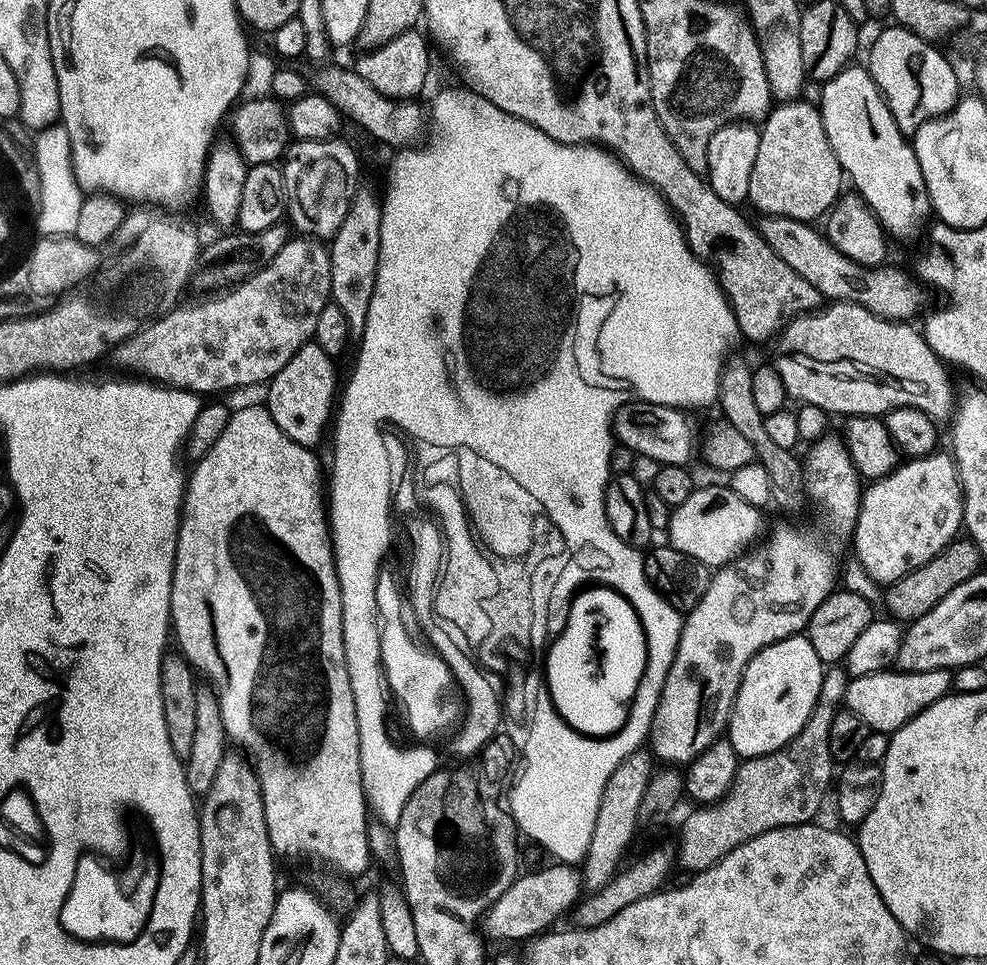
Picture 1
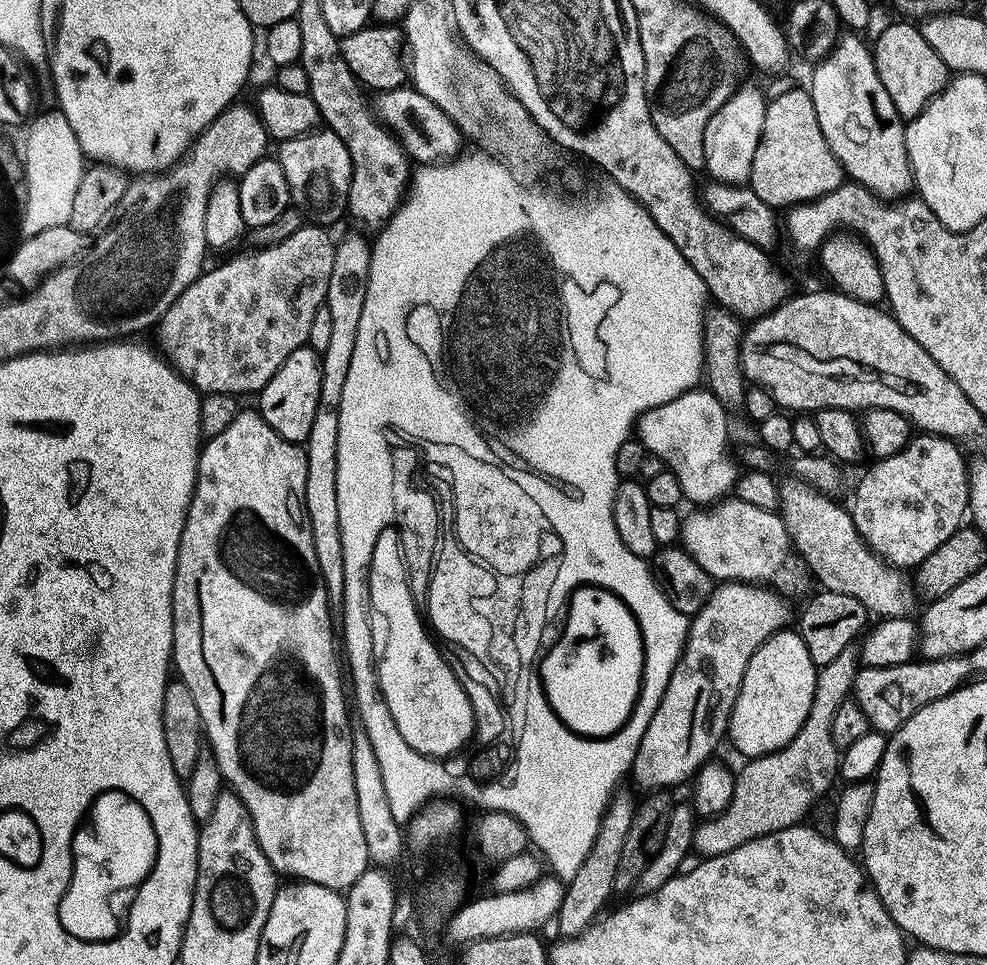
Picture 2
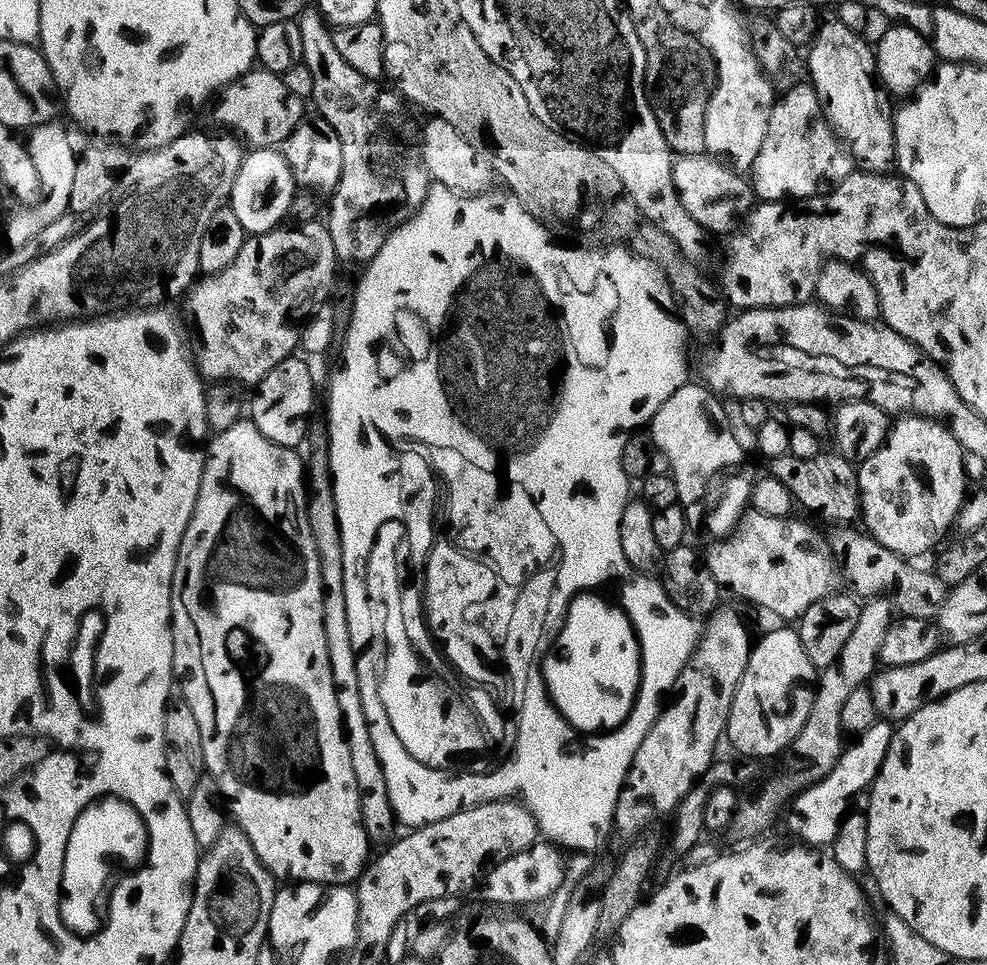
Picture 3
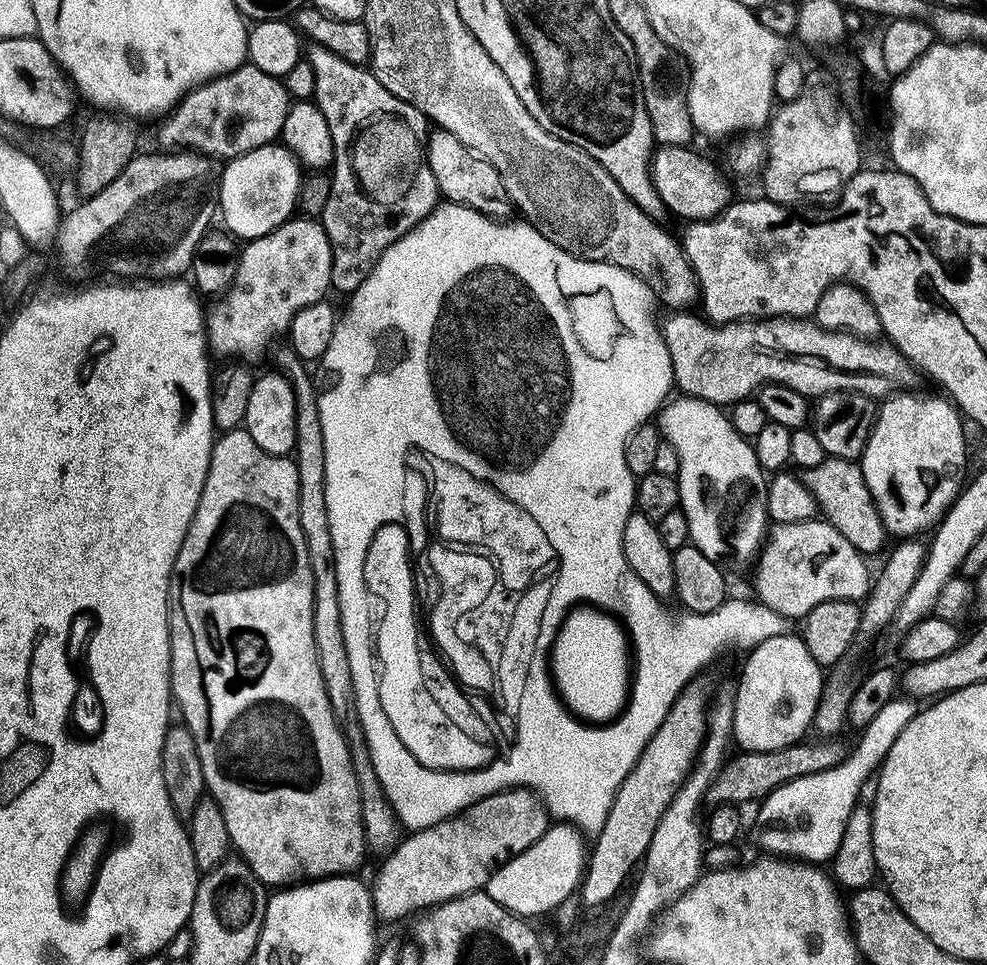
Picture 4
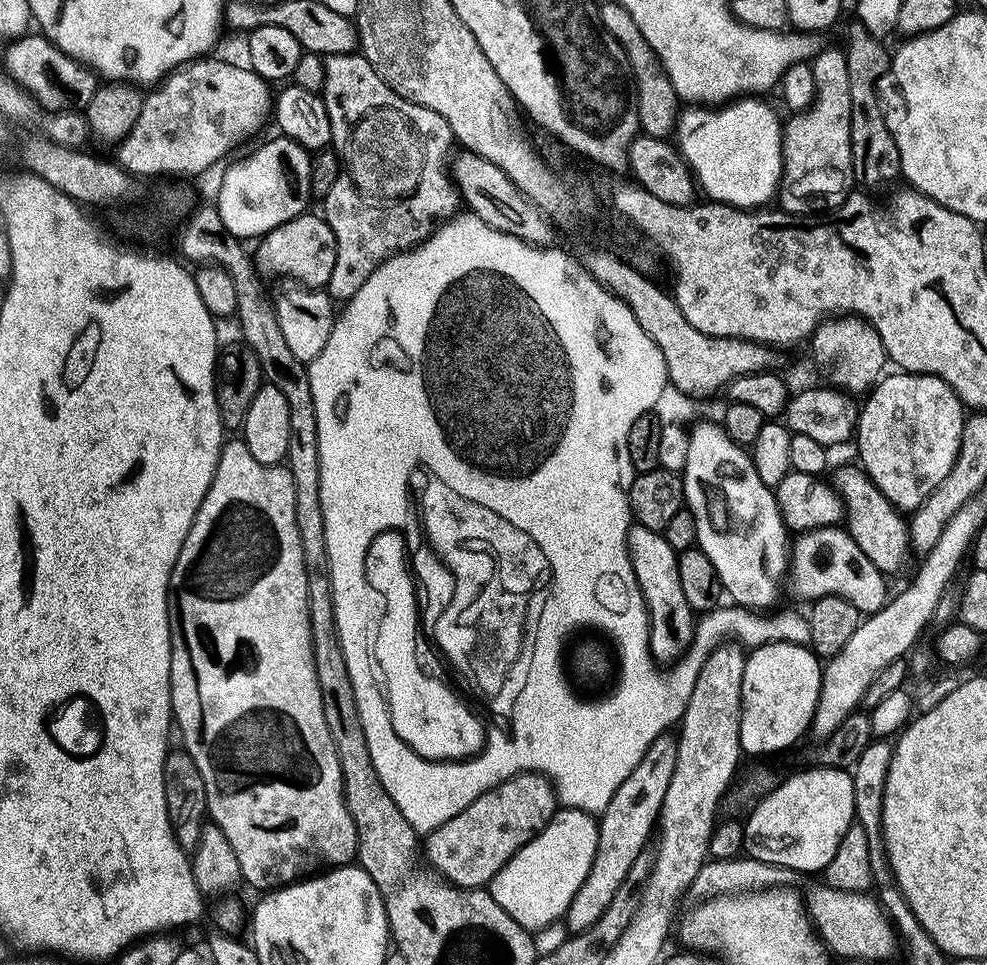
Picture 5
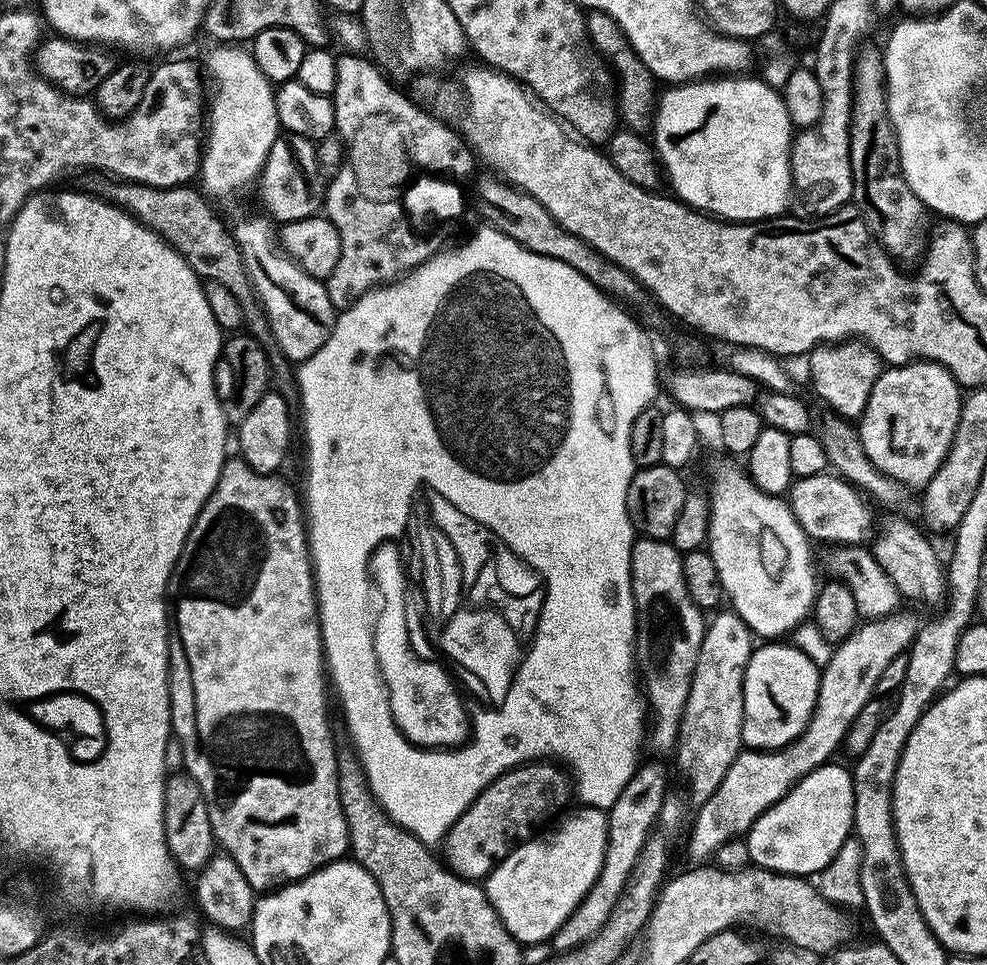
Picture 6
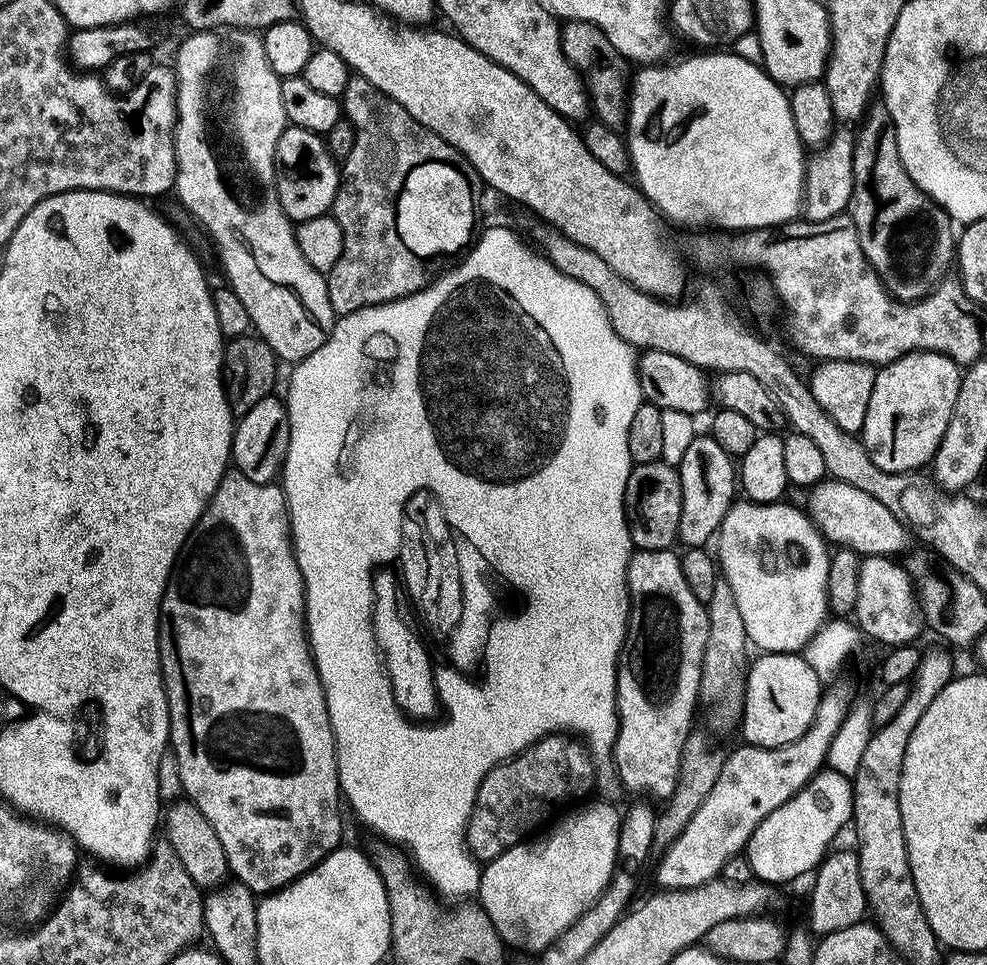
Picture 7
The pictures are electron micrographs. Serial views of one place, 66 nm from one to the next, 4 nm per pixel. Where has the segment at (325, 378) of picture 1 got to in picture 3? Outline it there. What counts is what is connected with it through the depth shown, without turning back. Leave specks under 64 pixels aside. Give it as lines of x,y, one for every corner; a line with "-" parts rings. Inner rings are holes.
299,355
287,356
266,378
255,385
253,396
250,396
250,418
270,442
278,446
299,449
300,443
305,443
309,435
308,415
312,412
312,403
316,400
316,384
312,381
312,372
304,360
299,360

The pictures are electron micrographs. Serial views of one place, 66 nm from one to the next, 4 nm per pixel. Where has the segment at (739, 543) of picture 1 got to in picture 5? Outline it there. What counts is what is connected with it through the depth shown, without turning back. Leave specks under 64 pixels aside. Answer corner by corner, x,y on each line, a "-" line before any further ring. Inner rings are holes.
840,526
815,528
799,533
790,544
790,581
792,588
805,602
824,596
841,596
861,614
871,614
890,599
886,576
866,558
854,538

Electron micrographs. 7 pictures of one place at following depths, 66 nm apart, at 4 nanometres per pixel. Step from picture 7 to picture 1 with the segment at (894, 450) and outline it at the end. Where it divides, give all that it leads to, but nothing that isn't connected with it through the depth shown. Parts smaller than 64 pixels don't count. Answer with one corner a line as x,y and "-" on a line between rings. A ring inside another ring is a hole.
937,450
926,456
905,459
892,472
880,480
873,480
863,489
860,513
850,543
856,547
855,563
870,574
875,584
887,586
898,578
910,574
918,566
930,562
948,543
957,539
964,523
964,492
960,488
960,475
956,473
956,461
947,451

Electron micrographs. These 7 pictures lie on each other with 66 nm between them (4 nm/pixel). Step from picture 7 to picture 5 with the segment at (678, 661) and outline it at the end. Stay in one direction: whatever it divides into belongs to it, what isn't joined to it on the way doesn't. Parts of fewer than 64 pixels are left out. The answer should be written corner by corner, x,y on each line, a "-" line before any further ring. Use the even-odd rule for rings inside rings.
633,523
628,529
628,557
648,611
648,651
653,661
671,665
687,652
694,635
694,613
678,579
678,553
666,542
663,532

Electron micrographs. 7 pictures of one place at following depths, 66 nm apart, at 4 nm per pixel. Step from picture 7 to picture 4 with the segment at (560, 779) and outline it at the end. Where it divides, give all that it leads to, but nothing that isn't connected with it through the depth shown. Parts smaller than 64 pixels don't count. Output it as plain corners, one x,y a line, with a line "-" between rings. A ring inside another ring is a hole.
505,788
503,792
495,792
486,798
482,798
478,802
471,804
466,810
462,810
456,816
446,818
442,822
438,822
429,828
418,828
407,833
408,837
401,839
396,847
383,860
385,860
380,869
376,872
376,877
370,880
370,891
372,893
372,905
376,911
377,917
381,921
384,920
400,920
403,916
411,917
419,910
427,910
437,904
445,904
447,900
453,900
459,896
465,896
471,892
479,892
487,889
488,879
500,869
503,864
510,862
518,854
522,854
522,850
530,850
530,846
534,846
534,842
538,842
538,838
542,838
542,834
546,834
546,830
550,826
550,817
548,807
543,804
540,797
532,791
531,788

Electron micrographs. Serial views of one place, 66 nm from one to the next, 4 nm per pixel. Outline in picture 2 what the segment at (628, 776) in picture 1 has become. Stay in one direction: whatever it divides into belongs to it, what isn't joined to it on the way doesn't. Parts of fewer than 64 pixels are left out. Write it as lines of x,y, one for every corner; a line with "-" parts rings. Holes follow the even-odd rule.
623,790
617,791
608,801
608,808
600,820
600,829
594,838
594,846
590,846
590,854
586,854
586,862
582,862
578,874
574,874
574,878
567,881
565,896
562,898
561,908
557,910
555,917
558,923
560,922
559,935
561,937
577,936
590,925
597,923
598,917
605,911
604,903
614,896
615,874
618,862
621,860
626,834
629,833
630,822
634,819
637,803
637,797
634,798

